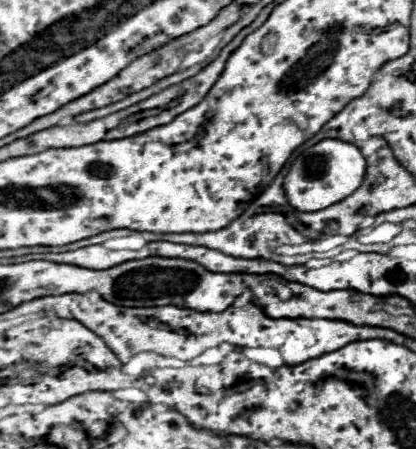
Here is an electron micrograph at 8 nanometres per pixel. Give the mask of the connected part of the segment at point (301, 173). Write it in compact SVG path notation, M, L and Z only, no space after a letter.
M320 140L312 148L304 150L290 166L290 172L284 178L284 194L290 206L298 212L316 212L328 208L352 192L356 192L364 180L366 160L358 146L344 140Z

